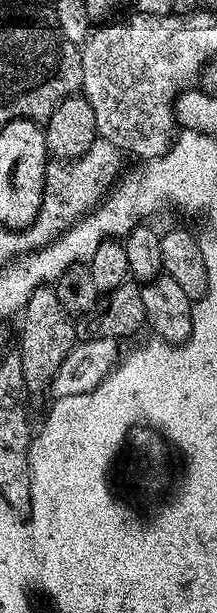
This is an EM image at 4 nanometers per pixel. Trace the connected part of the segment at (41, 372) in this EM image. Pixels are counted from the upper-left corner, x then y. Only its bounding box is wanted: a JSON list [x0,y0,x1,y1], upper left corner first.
[16,286,75,393]

